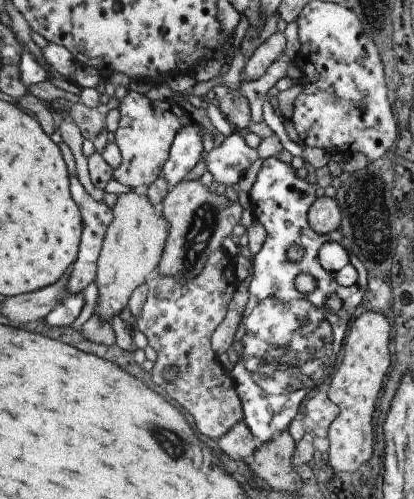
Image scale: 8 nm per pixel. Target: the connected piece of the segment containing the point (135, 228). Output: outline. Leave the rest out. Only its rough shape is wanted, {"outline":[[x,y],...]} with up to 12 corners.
{"outline":[[141,190],[117,195],[93,279],[119,315],[157,268],[169,223]]}

